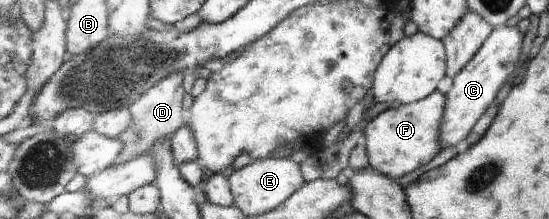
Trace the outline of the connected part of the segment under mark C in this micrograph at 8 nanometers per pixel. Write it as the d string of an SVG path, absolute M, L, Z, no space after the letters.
M500 26L495 28L492 36L481 47L480 52L457 74L451 90L446 93L448 103L445 105L444 124L441 127L441 147L453 147L461 141L466 141L477 122L488 111L489 106L496 101L499 89L505 85L507 77L513 73L519 53L521 53L523 35L517 31L517 26Z

